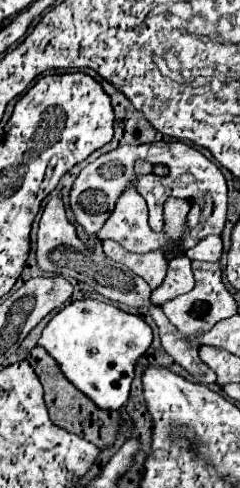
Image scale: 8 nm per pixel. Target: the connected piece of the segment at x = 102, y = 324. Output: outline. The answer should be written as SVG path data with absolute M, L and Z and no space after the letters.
M83 299L53 315L37 345L57 361L61 373L77 391L93 399L99 409L117 411L127 403L135 361L149 349L151 339L151 327L141 317L103 301Z

